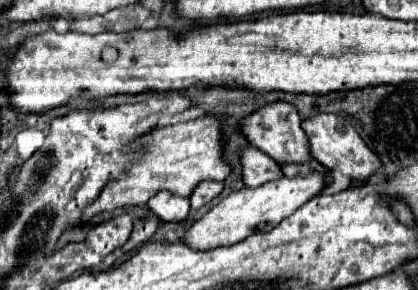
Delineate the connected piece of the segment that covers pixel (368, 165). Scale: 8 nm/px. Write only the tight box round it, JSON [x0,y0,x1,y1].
[301,114,379,184]

